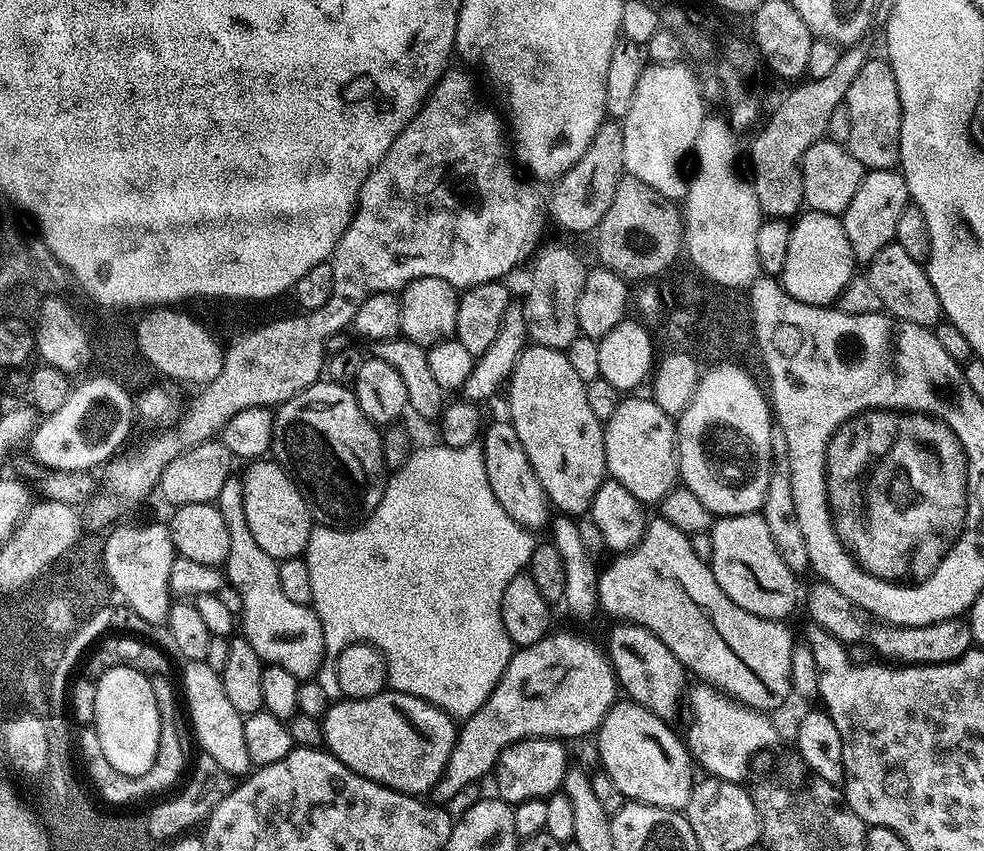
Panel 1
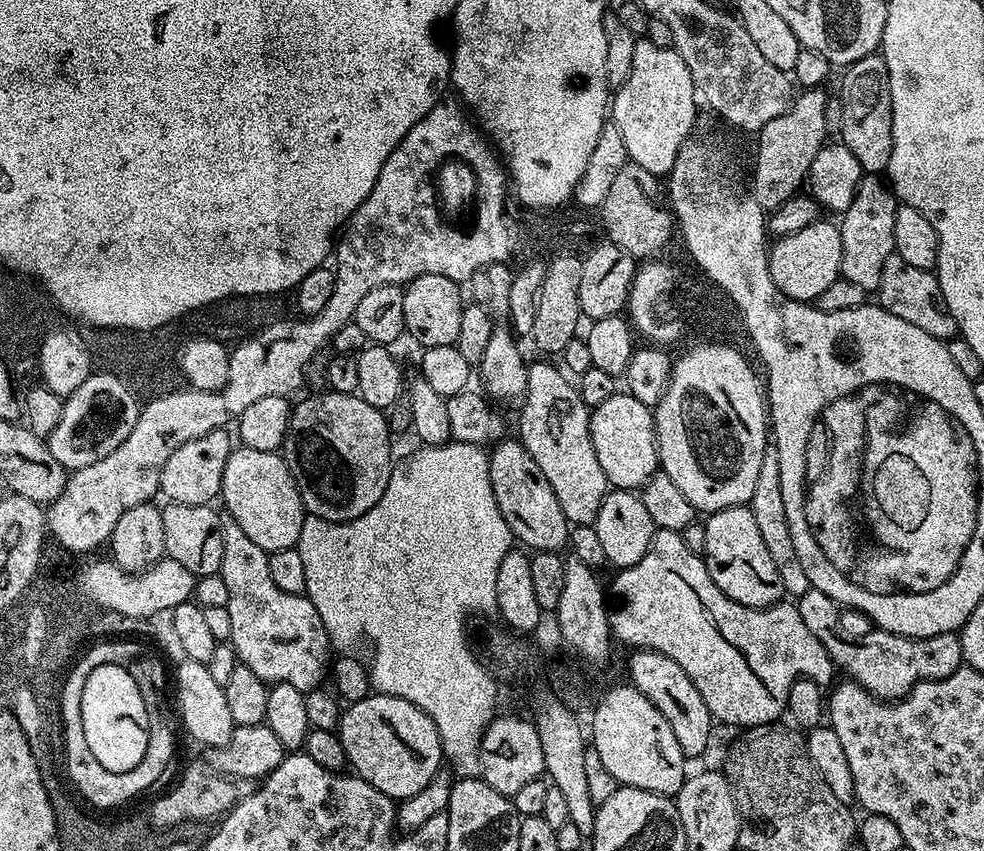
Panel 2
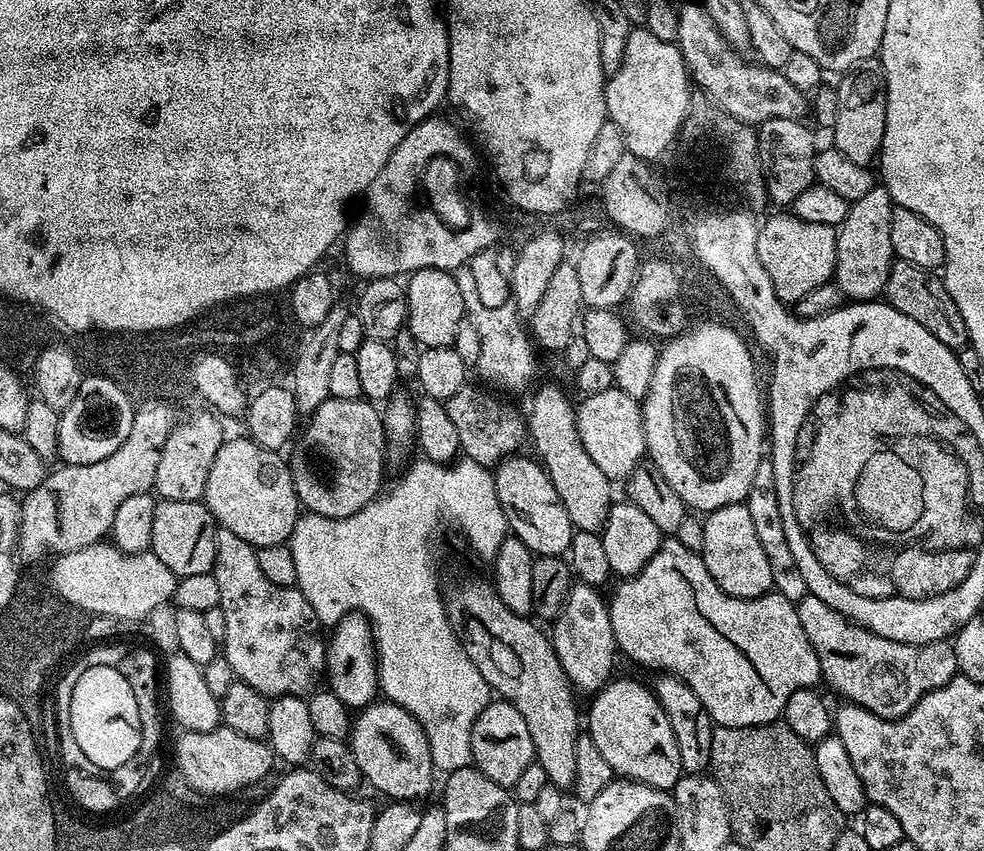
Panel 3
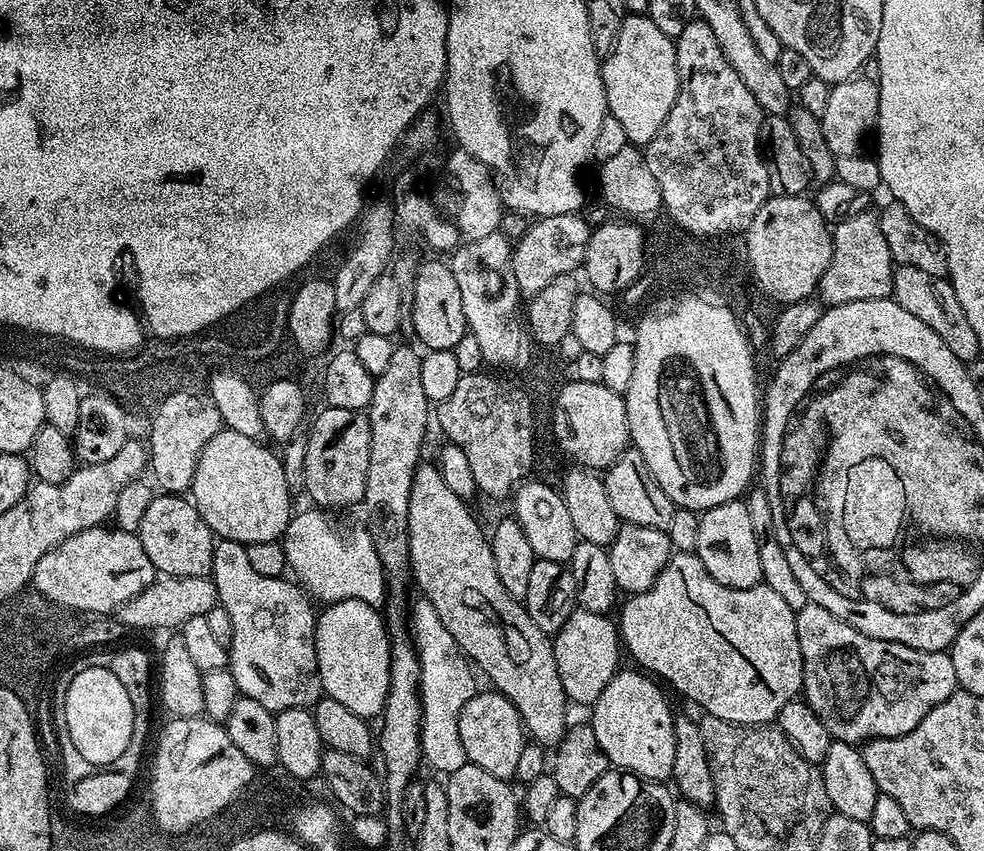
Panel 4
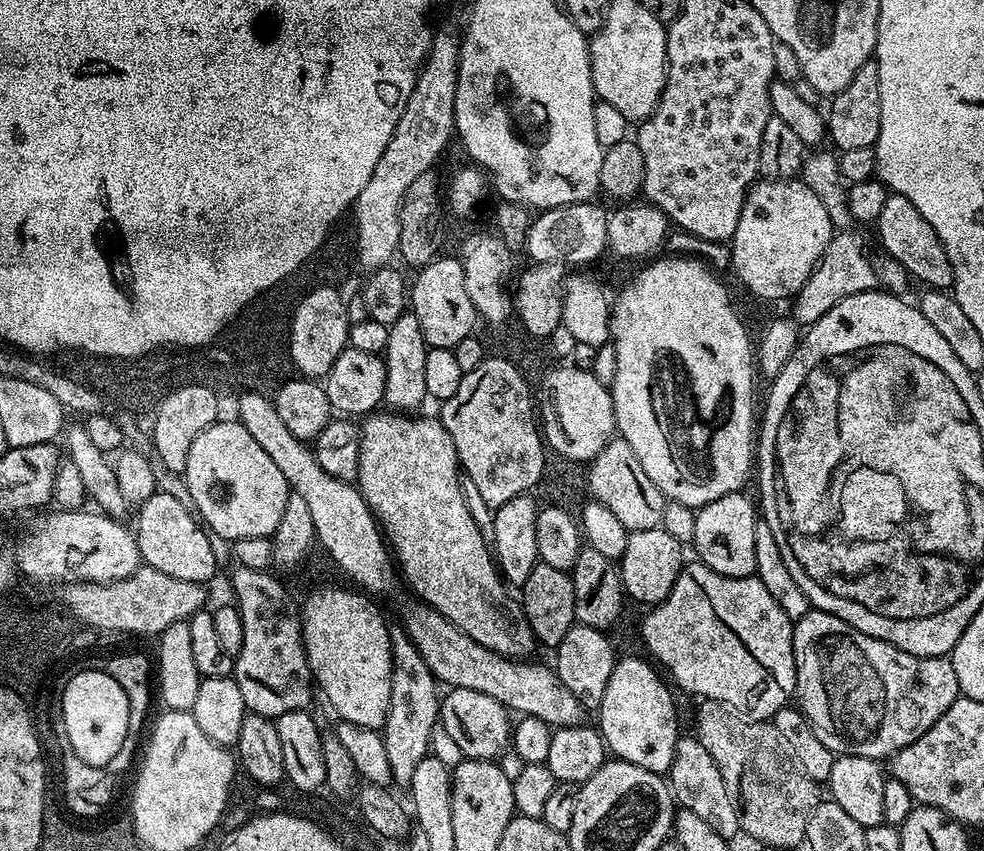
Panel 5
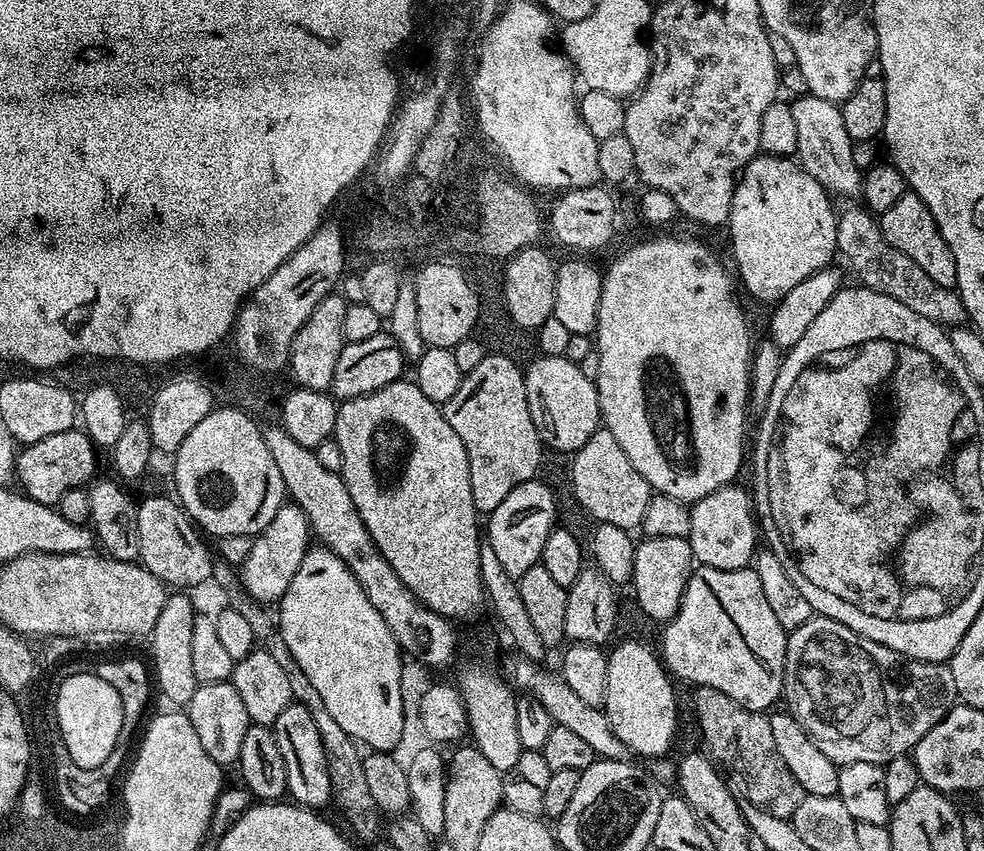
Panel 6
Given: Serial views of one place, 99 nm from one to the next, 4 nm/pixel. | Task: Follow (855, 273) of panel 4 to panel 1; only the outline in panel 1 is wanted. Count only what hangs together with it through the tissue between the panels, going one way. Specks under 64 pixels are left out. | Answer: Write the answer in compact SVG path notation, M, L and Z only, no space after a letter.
M887 168L865 171L854 198L850 198L850 206L846 206L842 214L846 238L850 238L850 250L854 254L857 265L871 264L878 250L895 241L898 218L901 218L904 208L909 204L908 187L904 175L899 170Z

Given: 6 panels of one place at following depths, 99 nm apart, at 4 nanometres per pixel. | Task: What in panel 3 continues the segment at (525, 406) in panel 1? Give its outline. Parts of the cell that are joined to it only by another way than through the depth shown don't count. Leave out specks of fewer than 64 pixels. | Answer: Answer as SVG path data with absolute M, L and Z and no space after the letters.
M551 382L545 385L545 388L537 390L532 409L526 412L526 432L530 444L532 440L539 463L548 471L550 482L554 482L554 490L558 490L558 498L562 498L562 506L566 506L566 514L570 514L573 529L600 532L608 521L614 503L613 481L608 480L606 474L598 470L590 454L586 454L586 446L582 446L578 438L573 401L568 401L564 397L567 396L565 391L557 385Z

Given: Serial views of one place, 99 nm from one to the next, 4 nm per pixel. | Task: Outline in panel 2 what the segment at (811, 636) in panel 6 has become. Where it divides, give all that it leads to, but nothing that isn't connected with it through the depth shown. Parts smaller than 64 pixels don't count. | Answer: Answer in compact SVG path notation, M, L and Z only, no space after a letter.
M813 587L809 588L806 594L799 596L798 607L802 614L802 622L806 622L806 630L810 630L810 634L814 634L814 638L818 638L818 642L822 642L822 646L826 646L826 654L830 654L833 665L839 671L841 668L853 680L851 682L853 685L866 689L878 700L885 702L903 700L915 684L920 684L924 680L946 678L950 674L954 674L964 664L962 646L957 633L947 632L926 638L914 638L913 636L899 636L893 632L871 630L872 632L864 632L861 636L851 636L844 629L843 622L840 621L841 605L836 604L826 594L822 594L822 590Z

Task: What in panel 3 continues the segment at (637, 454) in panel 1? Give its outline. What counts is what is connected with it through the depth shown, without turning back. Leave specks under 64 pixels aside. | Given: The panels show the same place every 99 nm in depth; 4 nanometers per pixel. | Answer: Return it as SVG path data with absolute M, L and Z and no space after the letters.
M613 386L610 390L602 390L602 394L590 394L581 399L581 404L575 405L576 429L582 446L586 446L586 454L606 474L606 478L613 482L627 481L628 475L639 466L645 459L646 449L644 447L644 414L641 401L630 398L621 388Z

